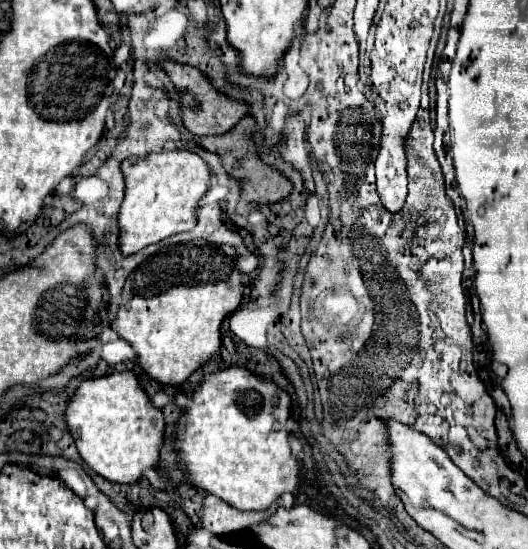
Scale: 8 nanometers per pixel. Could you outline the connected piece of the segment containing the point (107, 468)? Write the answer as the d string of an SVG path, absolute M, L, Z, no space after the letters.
M113 372L83 380L63 410L65 424L85 464L115 484L133 484L145 468L159 462L163 414L155 410L133 372Z

